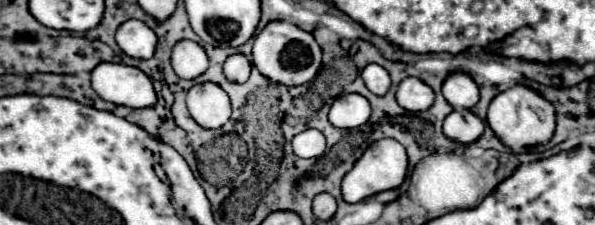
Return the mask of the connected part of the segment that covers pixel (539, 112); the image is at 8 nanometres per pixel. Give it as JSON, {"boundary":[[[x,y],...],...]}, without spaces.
{"boundary":[[[518,84],[498,94],[490,102],[486,122],[504,146],[512,150],[524,150],[524,148],[534,148],[550,142],[556,126],[556,112],[554,112],[554,106],[548,100],[544,100],[538,92]]]}

